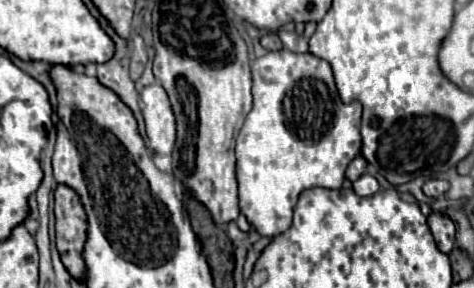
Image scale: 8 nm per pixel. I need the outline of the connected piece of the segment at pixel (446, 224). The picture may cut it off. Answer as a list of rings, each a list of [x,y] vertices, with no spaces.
[[[437,212],[427,218],[427,224],[429,224],[431,232],[433,232],[437,248],[441,252],[449,254],[453,250],[453,244],[455,244],[455,224],[447,216],[437,214]]]

